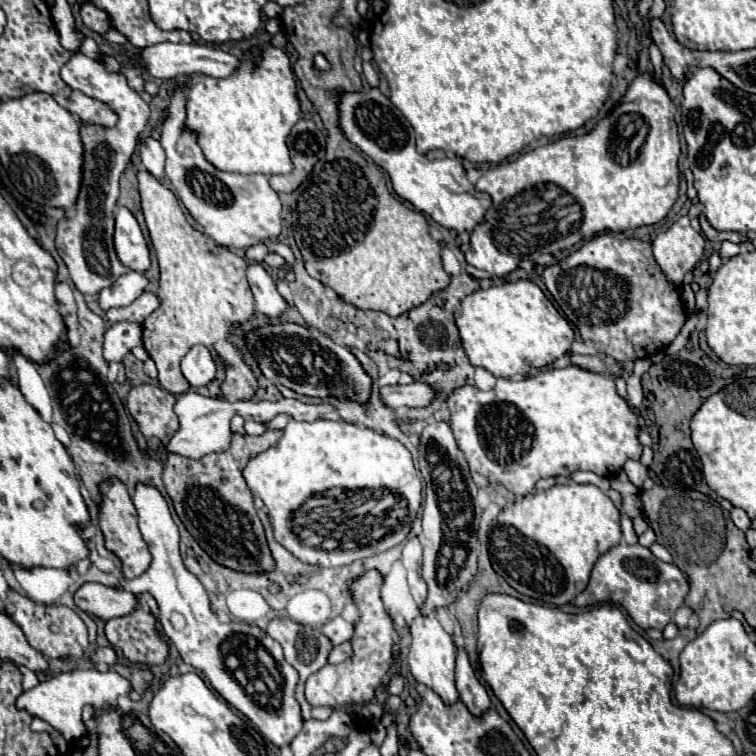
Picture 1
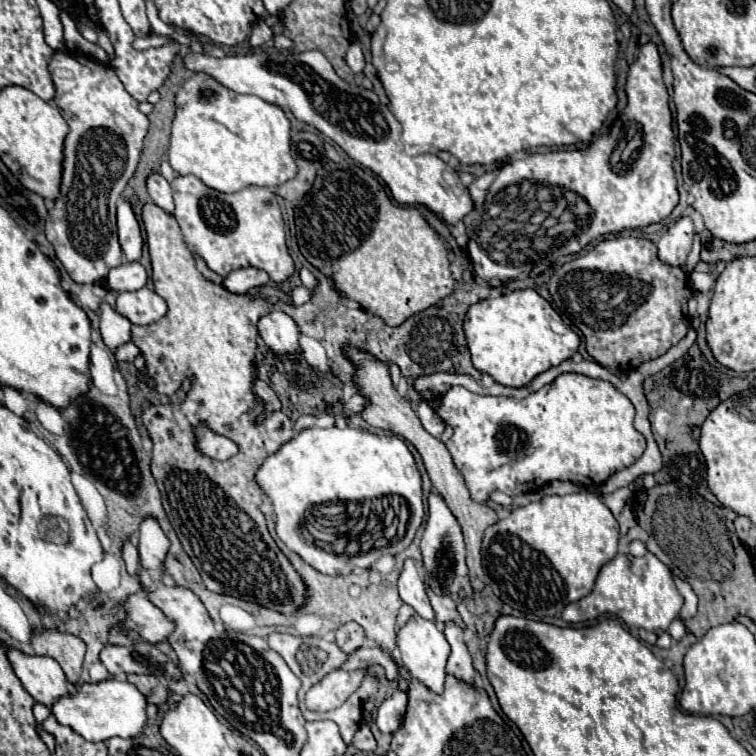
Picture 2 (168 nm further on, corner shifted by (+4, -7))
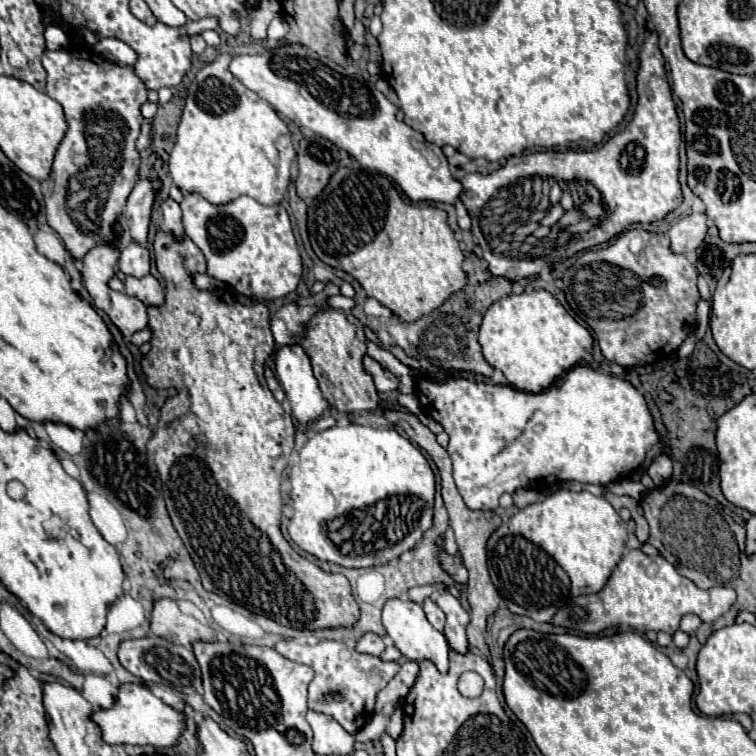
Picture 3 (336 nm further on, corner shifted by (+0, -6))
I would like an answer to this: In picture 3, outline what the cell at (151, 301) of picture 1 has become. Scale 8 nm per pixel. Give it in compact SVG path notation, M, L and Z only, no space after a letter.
M128 276L124 280L126 294L138 298L144 306L162 306L164 302L164 288L154 276L144 276L144 278L132 278Z

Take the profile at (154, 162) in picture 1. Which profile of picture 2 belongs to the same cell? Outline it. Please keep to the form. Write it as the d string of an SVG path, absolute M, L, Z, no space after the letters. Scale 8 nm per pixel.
M152 173L148 177L148 193L152 203L156 203L160 209L164 209L166 213L174 213L174 203L172 203L172 189L168 185L168 181L160 175L160 173Z

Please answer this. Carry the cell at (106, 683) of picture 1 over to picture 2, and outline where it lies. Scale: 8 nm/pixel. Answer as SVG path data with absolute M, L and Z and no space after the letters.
M106 679L102 683L82 685L74 695L62 697L54 707L52 713L58 723L74 727L86 741L108 741L112 737L134 739L144 735L144 727L148 725L146 715L146 697L128 681Z

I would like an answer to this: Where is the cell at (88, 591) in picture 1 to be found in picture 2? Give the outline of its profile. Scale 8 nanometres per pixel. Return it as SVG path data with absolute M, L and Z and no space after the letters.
M146 593L130 595L124 603L128 609L128 621L122 625L126 629L138 631L146 641L150 643L162 643L168 641L170 633L174 631L174 621L170 621L150 599Z

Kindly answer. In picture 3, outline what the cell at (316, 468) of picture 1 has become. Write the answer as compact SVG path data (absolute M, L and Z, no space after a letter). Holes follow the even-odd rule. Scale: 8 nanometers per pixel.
M332 426L310 436L298 458L300 464L288 468L294 508L288 534L296 546L318 560L344 568L380 566L412 550L432 526L434 472L422 452L394 428ZM342 514L356 514L358 522L350 540L338 546L328 536L326 522Z

